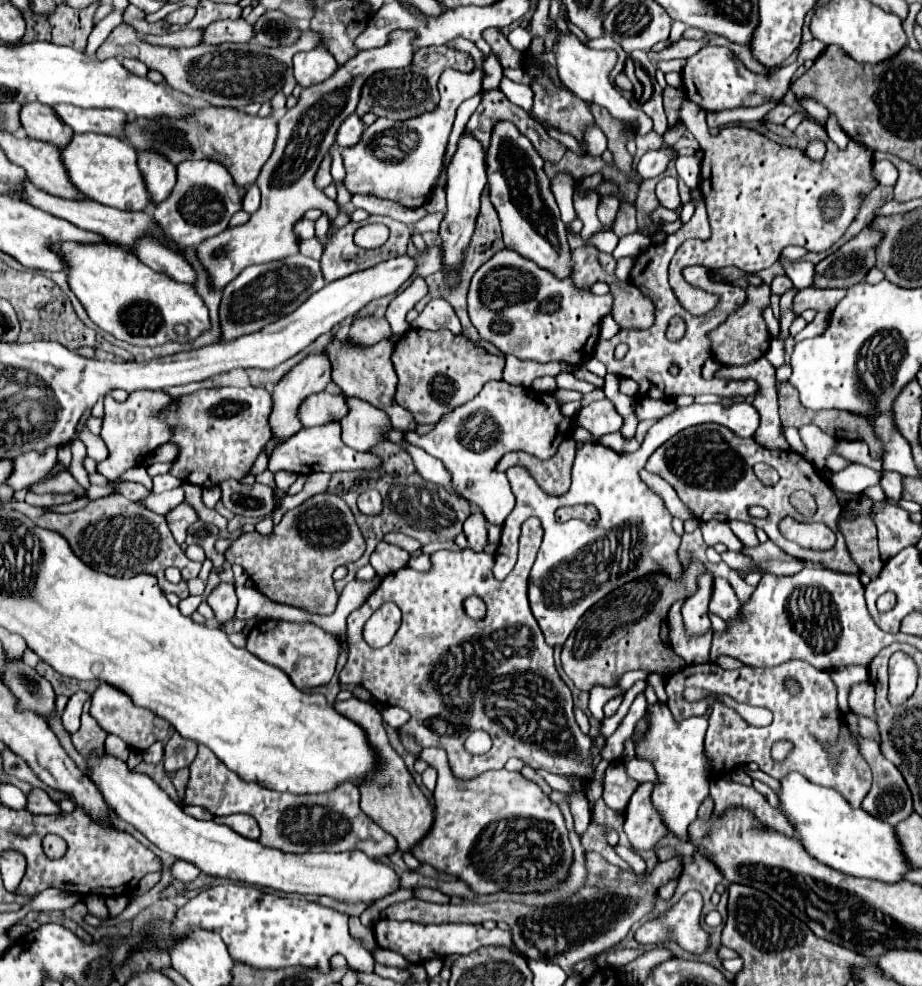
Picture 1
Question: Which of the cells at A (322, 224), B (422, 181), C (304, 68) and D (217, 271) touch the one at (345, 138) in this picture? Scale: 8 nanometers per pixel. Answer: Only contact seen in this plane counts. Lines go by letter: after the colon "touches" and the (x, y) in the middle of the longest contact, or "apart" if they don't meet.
A: apart
B: touches (357, 141)
C: apart
D: touches (340, 126)

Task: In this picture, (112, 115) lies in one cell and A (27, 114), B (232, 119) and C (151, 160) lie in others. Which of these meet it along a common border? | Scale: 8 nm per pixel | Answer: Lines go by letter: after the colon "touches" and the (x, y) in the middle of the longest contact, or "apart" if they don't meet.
A: touches (62, 120)
B: touches (124, 126)
C: apart

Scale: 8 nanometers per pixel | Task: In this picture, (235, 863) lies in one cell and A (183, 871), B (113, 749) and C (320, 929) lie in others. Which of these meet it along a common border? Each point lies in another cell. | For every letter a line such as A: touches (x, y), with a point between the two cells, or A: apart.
A: touches (191, 863)
B: touches (115, 757)
C: touches (246, 884)

